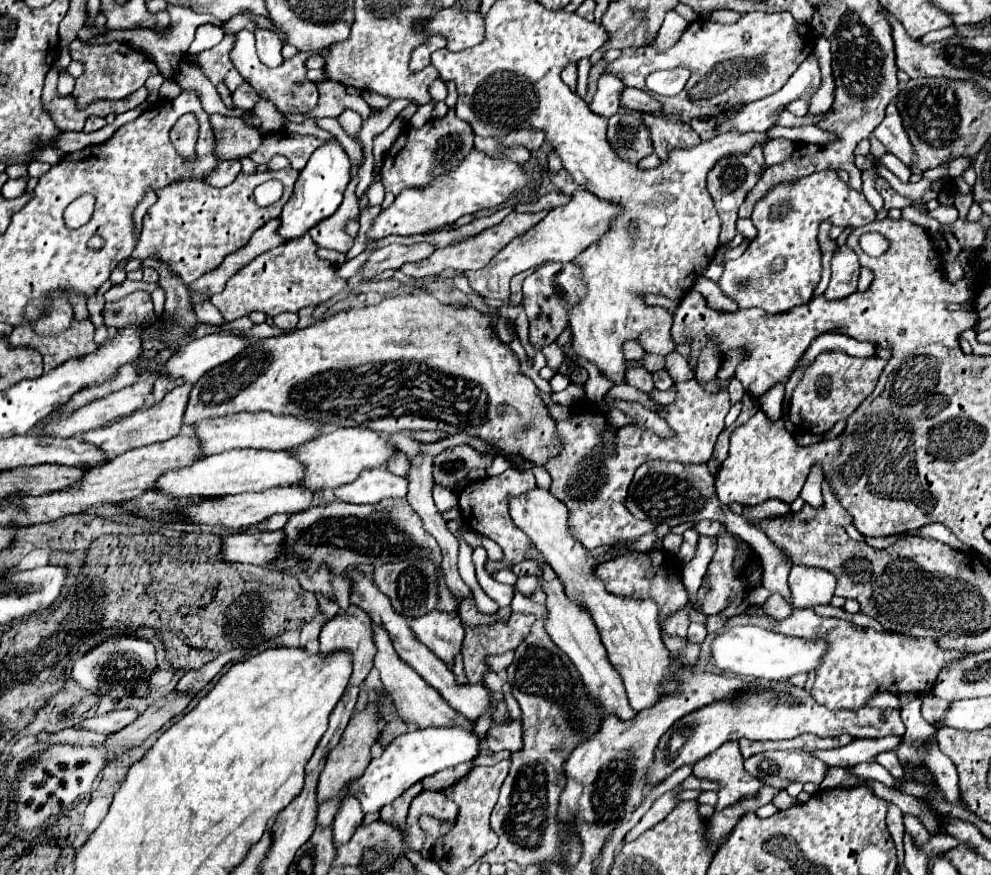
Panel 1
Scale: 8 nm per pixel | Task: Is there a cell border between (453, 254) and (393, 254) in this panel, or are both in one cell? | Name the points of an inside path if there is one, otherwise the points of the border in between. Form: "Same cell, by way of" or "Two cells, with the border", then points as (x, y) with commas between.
Two cells, with the border (399, 270), (406, 263), (427, 259), (437, 248)

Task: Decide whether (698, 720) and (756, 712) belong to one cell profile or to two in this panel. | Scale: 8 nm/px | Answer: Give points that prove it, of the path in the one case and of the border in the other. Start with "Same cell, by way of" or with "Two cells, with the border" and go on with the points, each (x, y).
Same cell, by way of (727, 720)

